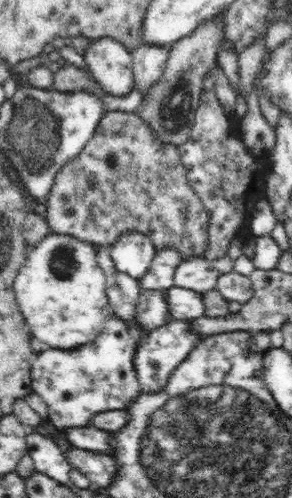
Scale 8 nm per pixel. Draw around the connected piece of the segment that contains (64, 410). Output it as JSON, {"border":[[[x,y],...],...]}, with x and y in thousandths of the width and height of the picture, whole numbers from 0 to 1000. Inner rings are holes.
{"border":[[[397,629],[360,639],[360,659],[312,691],[288,691],[257,701],[209,703],[161,699],[123,709],[110,725],[110,781],[164,815],[164,843],[188,859],[226,865],[240,859],[318,855],[318,839],[366,823],[414,823],[452,813],[483,791],[483,777],[466,753],[459,715],[476,685],[449,657]]]}

